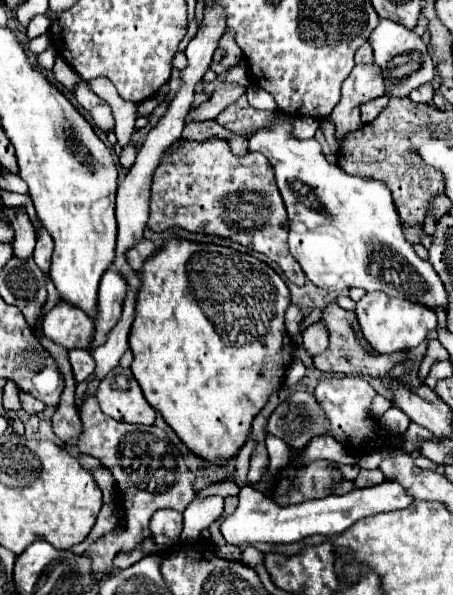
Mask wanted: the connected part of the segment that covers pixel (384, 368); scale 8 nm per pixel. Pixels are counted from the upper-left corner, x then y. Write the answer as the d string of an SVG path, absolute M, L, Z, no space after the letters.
M329 304L325 308L325 314L321 318L323 322L327 322L327 328L329 328L329 348L317 356L313 356L313 366L317 370L323 370L323 372L339 372L339 374L367 374L367 376L373 376L373 378L385 378L389 374L389 370L407 360L407 354L405 352L393 352L393 354L381 354L381 356L369 356L357 342L353 330L351 330L351 322L357 320L353 312L347 312L343 308L339 308L337 304Z

